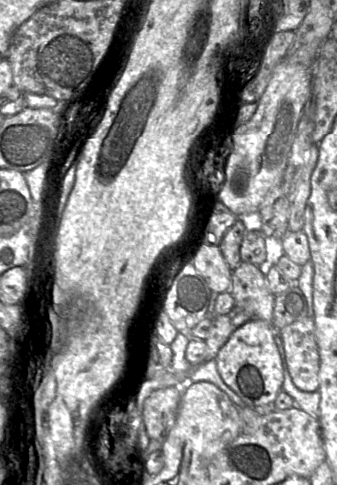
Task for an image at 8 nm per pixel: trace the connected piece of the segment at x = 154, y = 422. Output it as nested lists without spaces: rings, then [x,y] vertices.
[[[167,387],[154,391],[145,400],[143,420],[150,439],[166,439],[175,424],[181,396],[181,387]]]

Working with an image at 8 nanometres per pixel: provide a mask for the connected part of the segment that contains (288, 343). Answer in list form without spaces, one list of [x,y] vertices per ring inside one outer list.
[[[307,316],[280,330],[288,372],[295,386],[303,392],[319,389],[319,350],[314,318]]]

